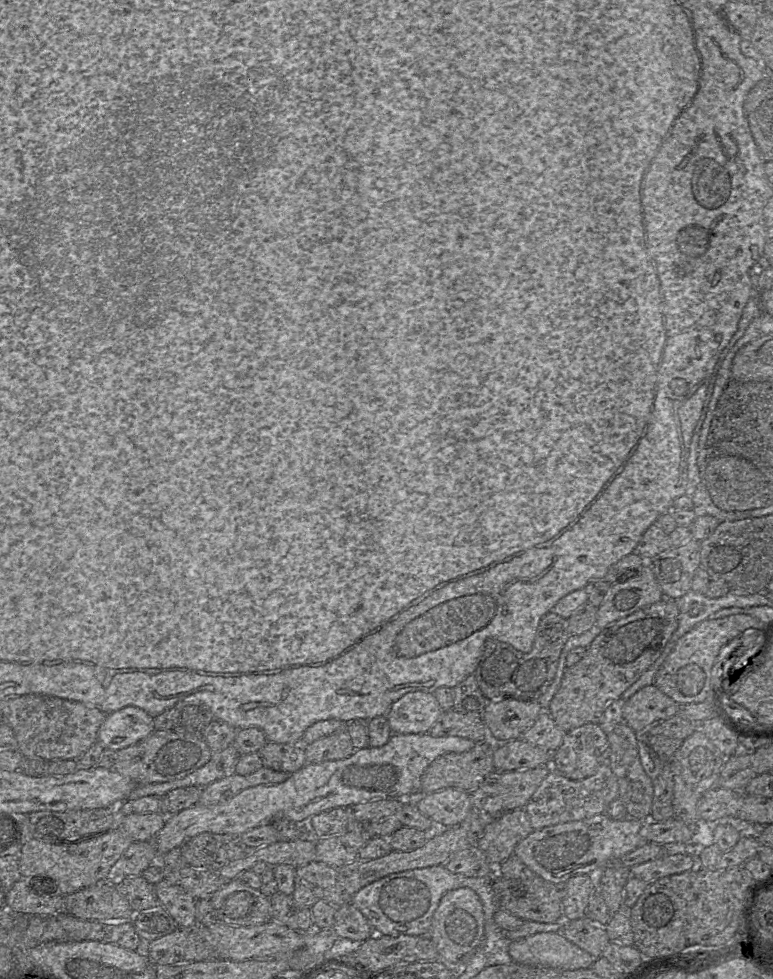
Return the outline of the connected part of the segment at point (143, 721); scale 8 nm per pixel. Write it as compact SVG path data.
M126 706L118 711L107 714L105 721L98 731L97 741L103 743L105 749L119 751L144 740L154 730L154 717L139 707Z

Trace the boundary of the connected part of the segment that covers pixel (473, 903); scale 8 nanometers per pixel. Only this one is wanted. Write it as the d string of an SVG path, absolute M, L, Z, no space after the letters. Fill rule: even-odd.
M471 888L450 890L443 895L434 912L428 936L435 945L439 959L444 963L456 963L463 956L474 952L485 934L485 918L480 897Z

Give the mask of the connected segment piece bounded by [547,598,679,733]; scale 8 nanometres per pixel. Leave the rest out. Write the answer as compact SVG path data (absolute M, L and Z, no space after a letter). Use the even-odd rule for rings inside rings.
M662 598L660 601L646 606L602 629L599 635L596 636L587 647L585 656L573 667L567 668L564 673L560 688L547 709L547 712L556 725L567 733L587 723L599 724L608 705L620 699L622 694L633 685L662 654L666 644L677 629L678 615L679 610L675 599Z

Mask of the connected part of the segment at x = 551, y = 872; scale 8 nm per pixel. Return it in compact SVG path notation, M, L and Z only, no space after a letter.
M606 813L593 817L544 827L534 830L523 839L514 849L514 854L528 866L536 875L556 885L564 885L571 877L589 874L596 868L605 868L612 865L629 852L647 843L641 836L641 829L647 821L639 821L632 818L614 820Z

